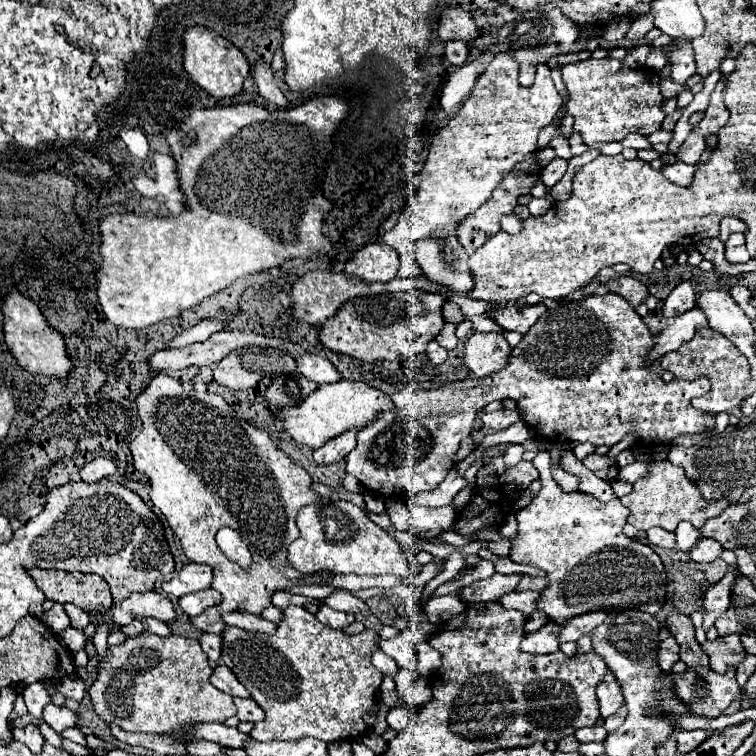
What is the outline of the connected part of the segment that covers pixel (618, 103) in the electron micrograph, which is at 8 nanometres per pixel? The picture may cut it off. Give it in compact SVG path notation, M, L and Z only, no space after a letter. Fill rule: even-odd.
M589 58L589 60L583 60L583 62L565 64L561 68L561 72L563 72L563 80L567 84L567 90L571 94L571 100L567 104L567 112L575 118L573 128L581 132L583 142L589 148L599 148L601 144L607 144L607 142L619 142L631 132L649 136L655 130L659 130L659 126L665 118L665 112L661 110L663 96L659 94L659 76L657 76L657 72L653 72L649 68L631 70L621 60L611 60L611 58L603 58L603 60Z

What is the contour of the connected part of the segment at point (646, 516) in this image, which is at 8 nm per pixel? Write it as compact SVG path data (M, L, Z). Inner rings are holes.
M653 460L649 474L633 484L633 492L623 496L621 504L631 510L627 522L637 530L647 532L649 528L659 526L663 530L675 532L677 524L683 520L691 522L695 528L701 528L711 516L719 516L731 502L727 498L705 500L697 484L685 476L685 470L681 466L673 466L669 460Z

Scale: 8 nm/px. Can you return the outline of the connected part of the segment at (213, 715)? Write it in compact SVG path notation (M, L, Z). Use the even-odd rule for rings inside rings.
M149 630L139 636L127 638L119 646L109 646L105 656L97 664L97 678L87 688L95 712L101 720L113 722L127 732L149 732L149 734L171 734L183 724L191 722L225 722L229 716L235 716L237 708L233 698L225 692L219 692L211 682L211 668L207 656L199 648L199 642L185 636L157 636Z

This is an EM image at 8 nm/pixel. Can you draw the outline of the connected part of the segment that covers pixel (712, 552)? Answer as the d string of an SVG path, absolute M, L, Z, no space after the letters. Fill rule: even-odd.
M699 538L697 544L695 544L695 548L689 550L689 558L691 558L693 562L703 564L703 562L713 562L715 558L719 558L721 552L723 552L723 548L721 548L721 544L719 544L717 540Z

